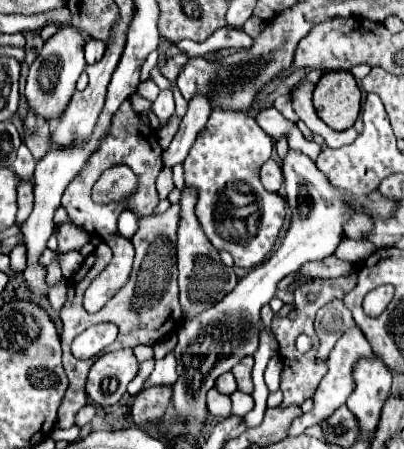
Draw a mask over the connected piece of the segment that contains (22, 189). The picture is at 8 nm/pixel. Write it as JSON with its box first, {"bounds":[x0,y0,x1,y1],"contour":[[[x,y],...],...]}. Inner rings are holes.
{"bounds":[17,181,33,225],"contour":[[[19,181],[17,185],[17,203],[19,203],[19,213],[17,213],[17,225],[21,225],[31,209],[33,209],[33,187],[27,181]]]}

